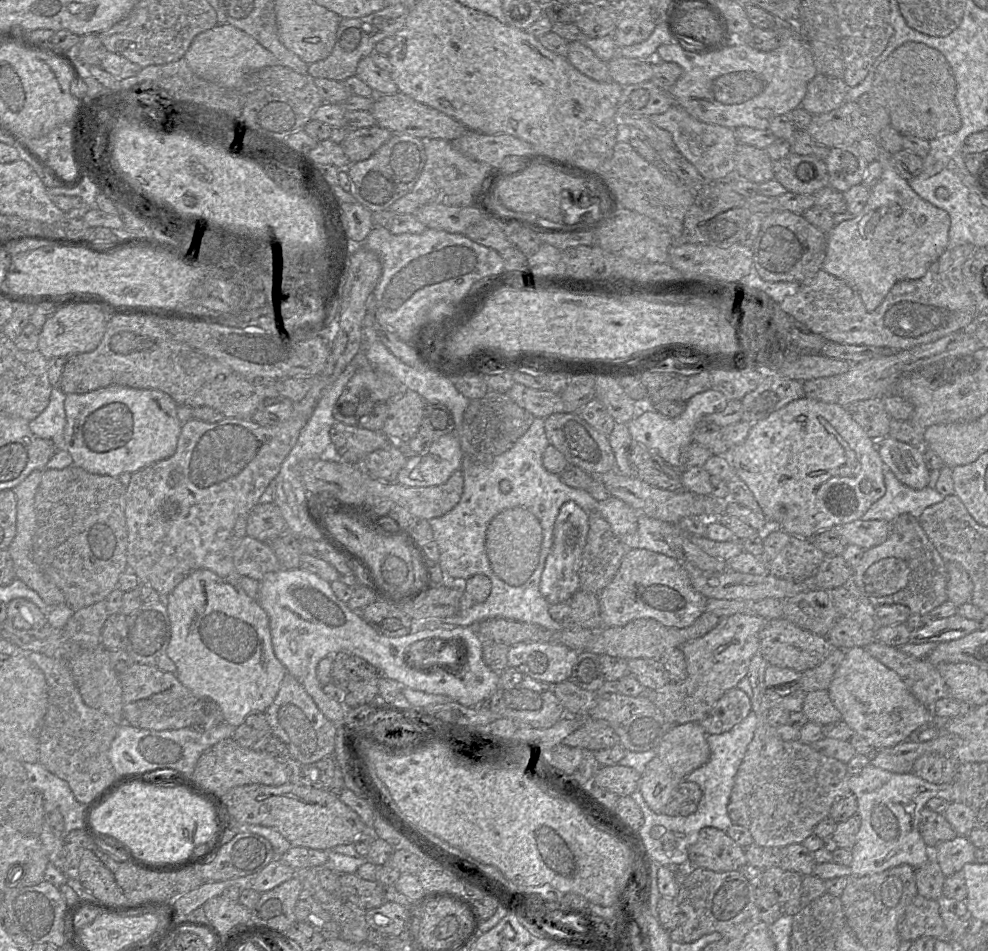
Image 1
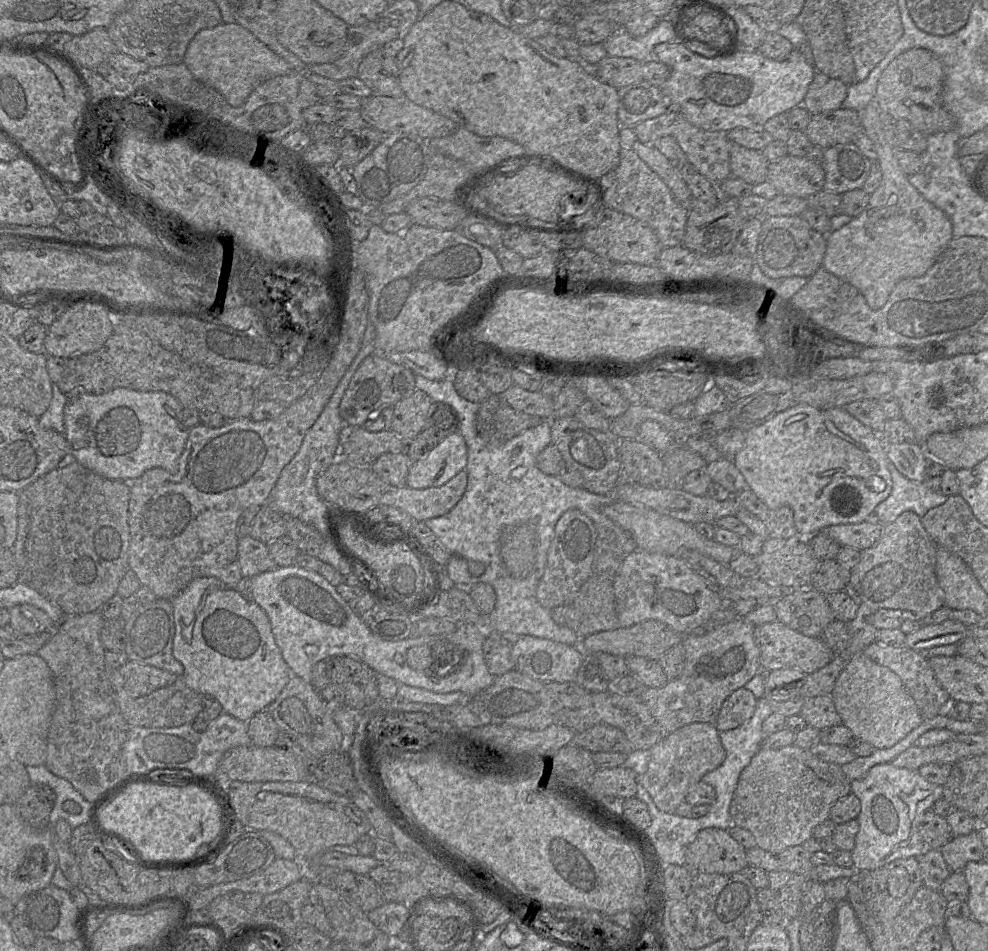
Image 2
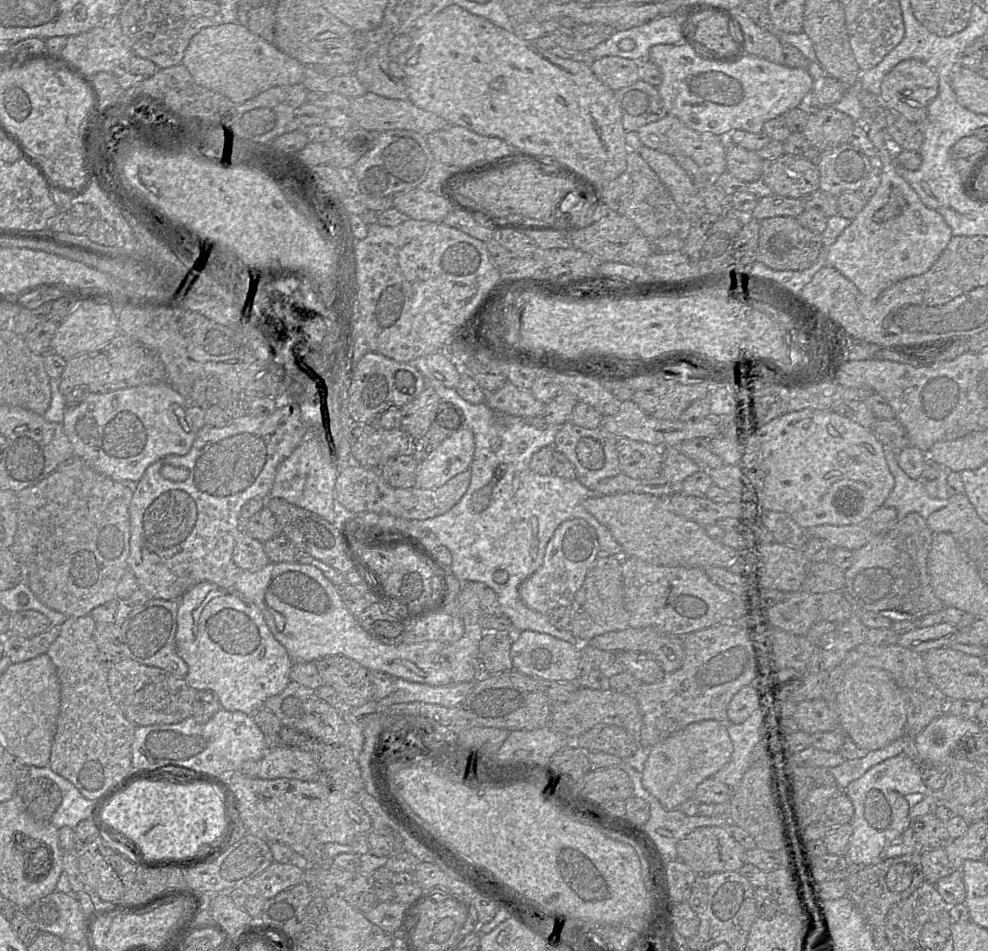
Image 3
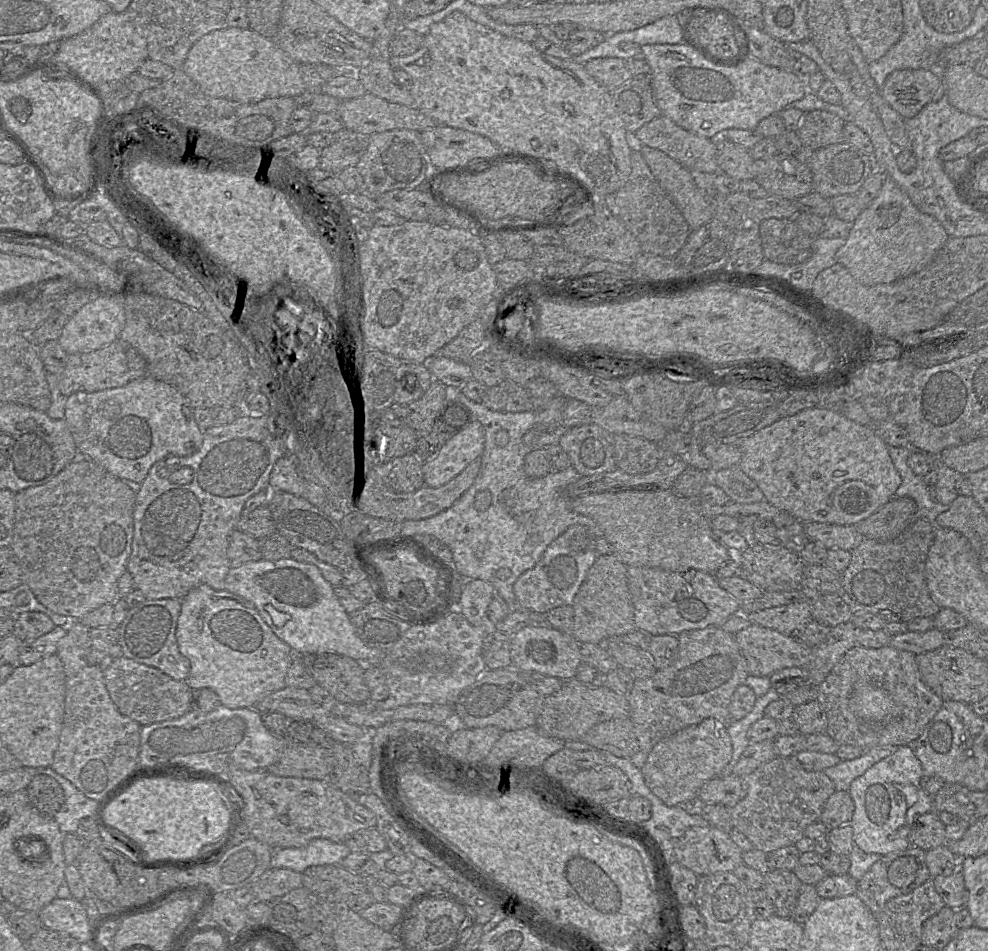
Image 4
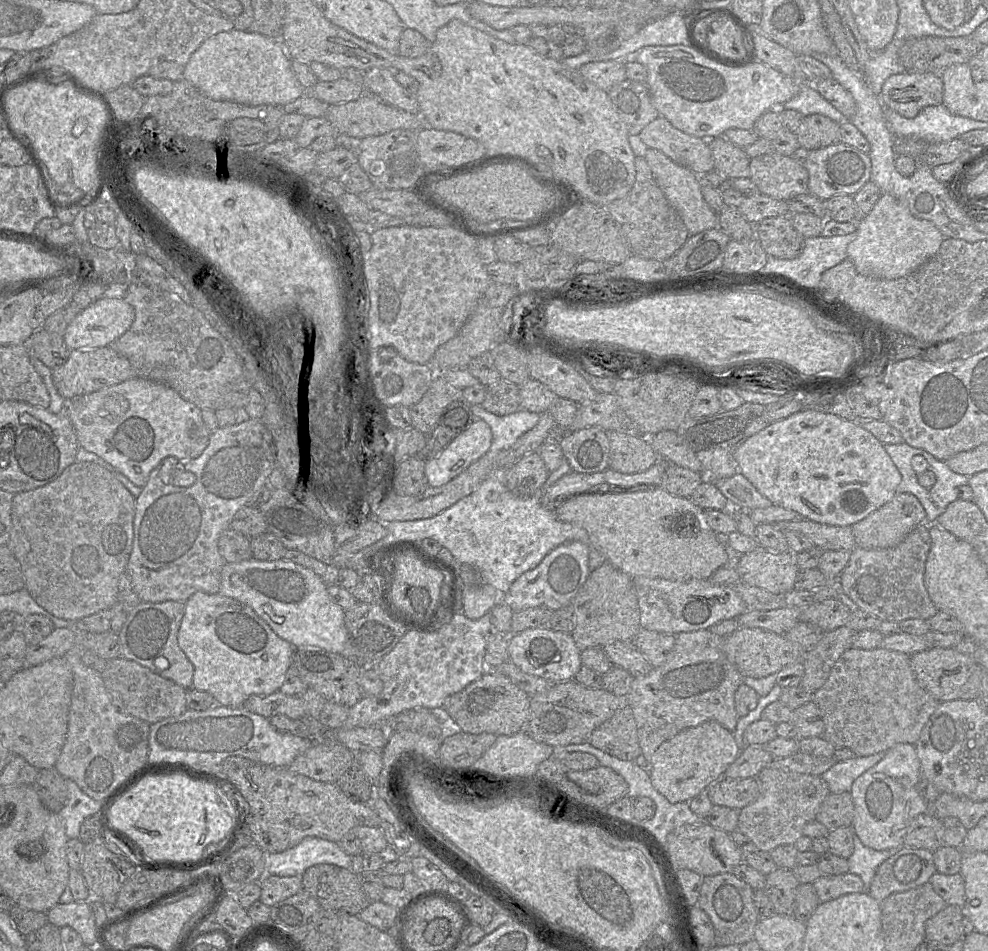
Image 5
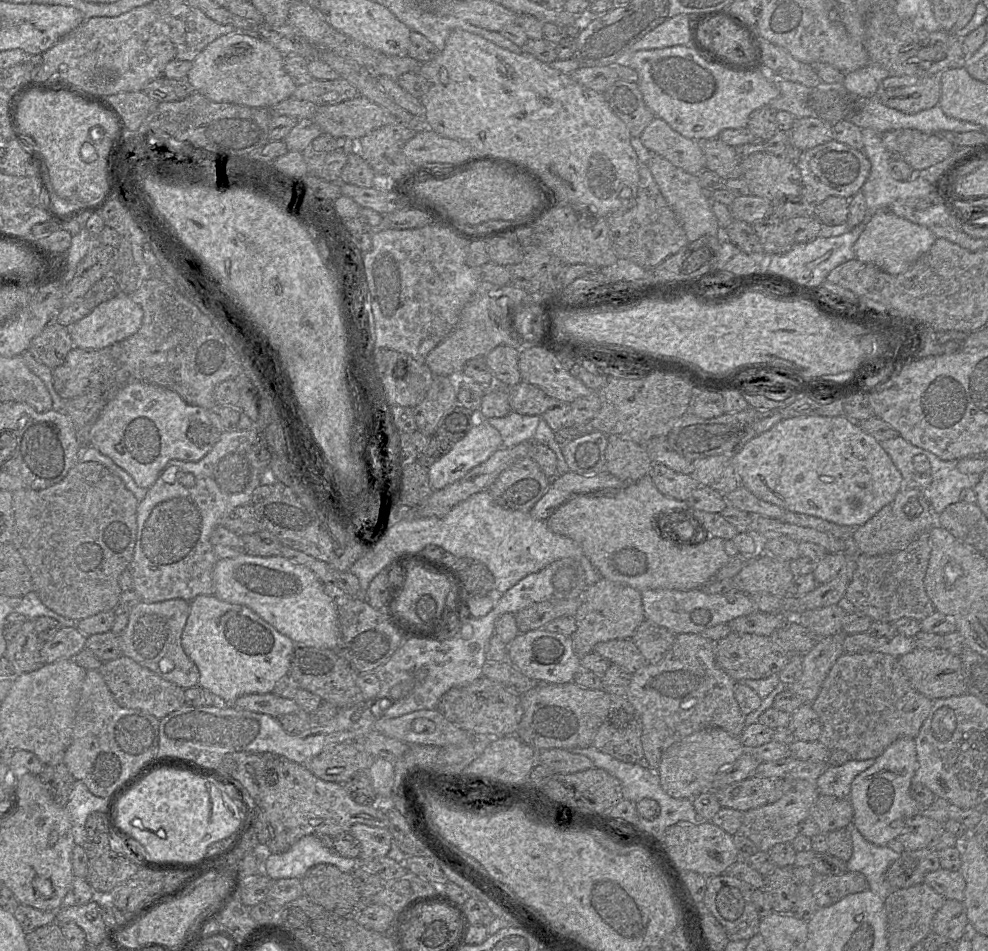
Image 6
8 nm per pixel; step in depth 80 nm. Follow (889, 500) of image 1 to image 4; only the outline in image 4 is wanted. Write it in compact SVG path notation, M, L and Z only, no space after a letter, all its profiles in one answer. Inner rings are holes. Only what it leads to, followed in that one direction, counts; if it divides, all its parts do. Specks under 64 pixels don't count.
M888 445L888 452L892 459L892 462L901 476L901 484L896 490L893 498L910 497L917 504L917 512L914 515L914 521L918 518L922 518L930 522L935 523L936 517L947 511L951 503L958 497L955 491L955 484L957 481L963 480L964 475L949 468L944 464L939 456L932 456L919 448L911 447L910 445L905 447L895 447ZM912 452L918 452L925 456L929 464L933 464L937 471L938 480L933 486L928 486L924 483L922 476L917 476L907 464L907 459Z

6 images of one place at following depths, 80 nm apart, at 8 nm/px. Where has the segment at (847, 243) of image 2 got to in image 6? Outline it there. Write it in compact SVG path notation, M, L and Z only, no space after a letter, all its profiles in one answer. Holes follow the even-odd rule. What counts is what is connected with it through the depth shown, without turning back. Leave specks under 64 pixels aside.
M889 210L877 211L868 221L853 246L855 259L897 275L911 267L934 244L937 237L923 225L899 217Z

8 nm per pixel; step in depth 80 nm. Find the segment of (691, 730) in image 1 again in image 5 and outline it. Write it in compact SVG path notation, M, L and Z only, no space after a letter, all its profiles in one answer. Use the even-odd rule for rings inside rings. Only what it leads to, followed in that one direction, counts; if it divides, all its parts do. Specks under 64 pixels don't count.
M706 721L682 730L658 747L649 763L651 783L670 803L689 802L717 782L740 752L731 731L716 721Z

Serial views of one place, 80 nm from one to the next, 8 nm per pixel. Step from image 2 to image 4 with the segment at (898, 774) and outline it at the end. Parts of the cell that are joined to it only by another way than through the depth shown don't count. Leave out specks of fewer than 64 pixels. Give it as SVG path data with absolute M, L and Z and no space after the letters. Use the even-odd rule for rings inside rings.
M901 746L888 757L872 765L850 785L854 803L850 825L853 846L865 853L885 856L911 846L910 830L917 816L932 811L932 798L920 785L923 769L912 746Z

